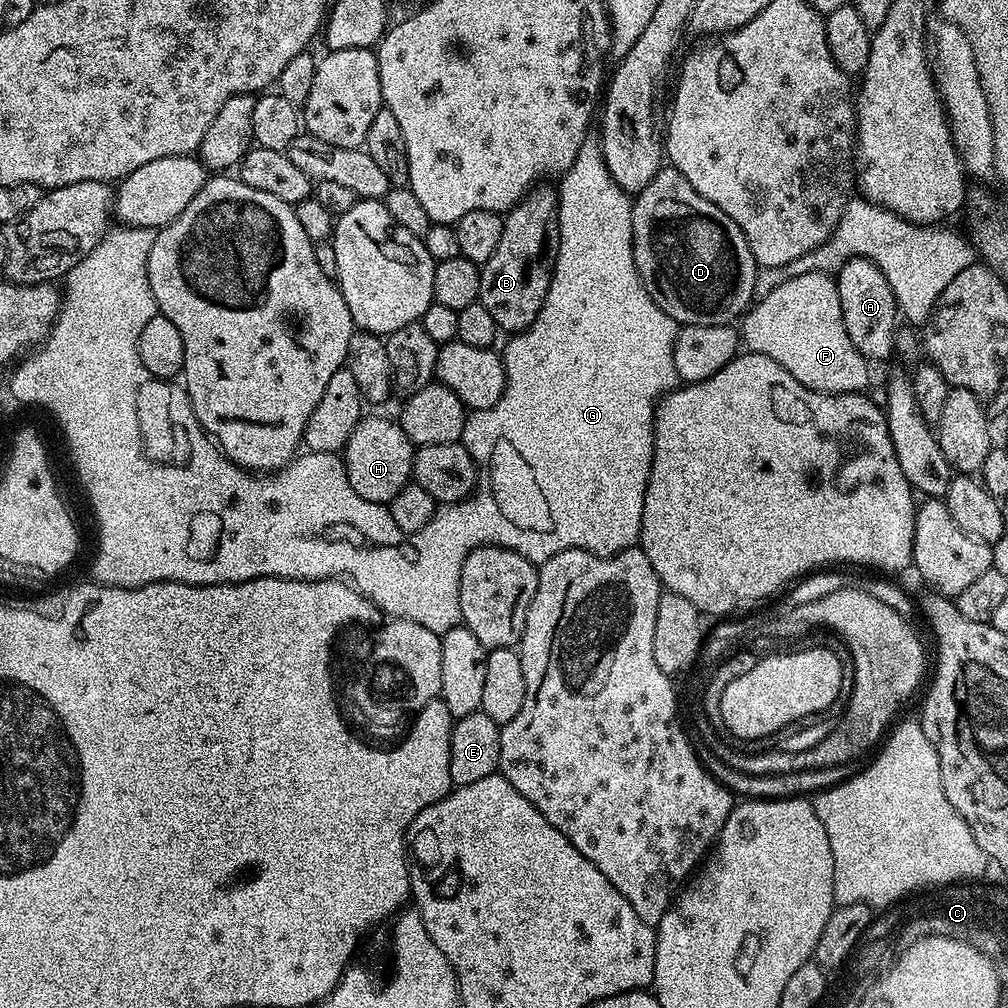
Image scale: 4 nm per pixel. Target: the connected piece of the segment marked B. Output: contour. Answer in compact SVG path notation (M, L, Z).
M533 187L532 191L504 216L502 238L498 250L480 270L480 298L478 303L490 310L501 333L525 332L546 302L550 290L552 271L560 245L560 219L558 218L558 192L555 187Z

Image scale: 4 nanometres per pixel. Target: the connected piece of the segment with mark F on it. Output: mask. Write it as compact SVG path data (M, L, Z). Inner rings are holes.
M807 272L789 276L773 292L757 299L742 317L742 344L747 351L766 354L774 358L782 370L786 370L795 380L802 382L815 392L859 392L868 384L869 361L850 342L846 334L846 322L842 322L842 302L838 298L838 286L827 272ZM776 308L776 316L768 316L768 311Z

